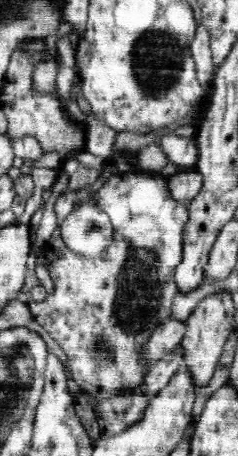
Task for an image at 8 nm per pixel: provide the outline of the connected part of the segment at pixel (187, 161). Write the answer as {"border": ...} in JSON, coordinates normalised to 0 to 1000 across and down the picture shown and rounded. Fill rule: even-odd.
{"border":[[[744,287],[697,289],[672,311],[672,331],[689,336],[697,355],[748,362],[769,373],[815,371],[828,360],[832,322],[819,305],[790,307]]]}

